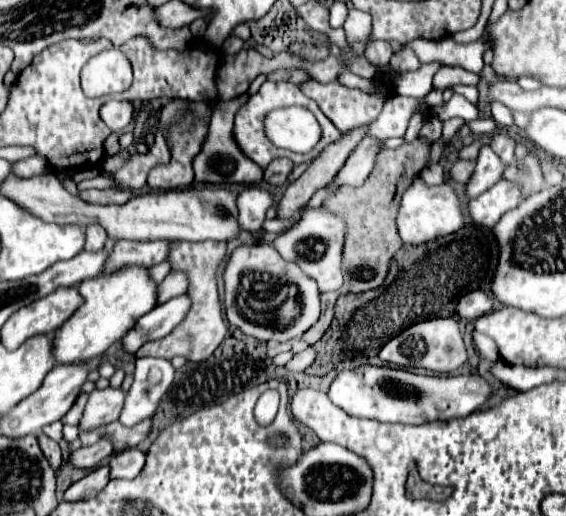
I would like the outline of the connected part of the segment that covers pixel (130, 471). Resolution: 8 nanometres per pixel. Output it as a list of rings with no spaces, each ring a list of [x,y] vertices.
[[[123,449],[121,453],[111,457],[109,465],[111,465],[111,479],[113,477],[133,479],[145,465],[145,453],[139,449]]]

